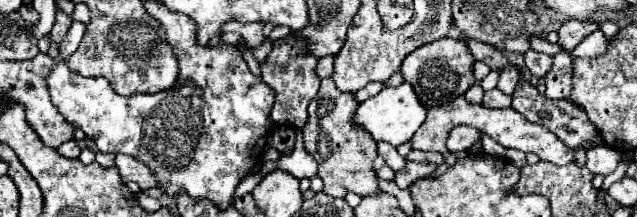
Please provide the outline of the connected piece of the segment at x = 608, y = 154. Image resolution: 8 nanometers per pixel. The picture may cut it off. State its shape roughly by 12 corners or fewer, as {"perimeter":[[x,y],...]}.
{"perimeter":[[605,143],[587,151],[587,169],[609,175],[617,169],[621,153]]}

